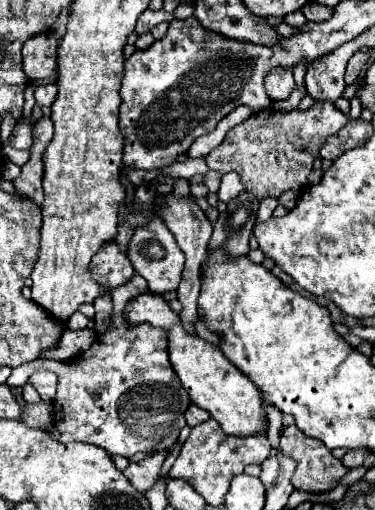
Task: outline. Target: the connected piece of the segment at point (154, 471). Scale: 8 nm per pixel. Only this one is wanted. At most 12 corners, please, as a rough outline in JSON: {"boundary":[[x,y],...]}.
{"boundary":[[166,450],[130,464],[124,476],[140,494],[160,480]]}

